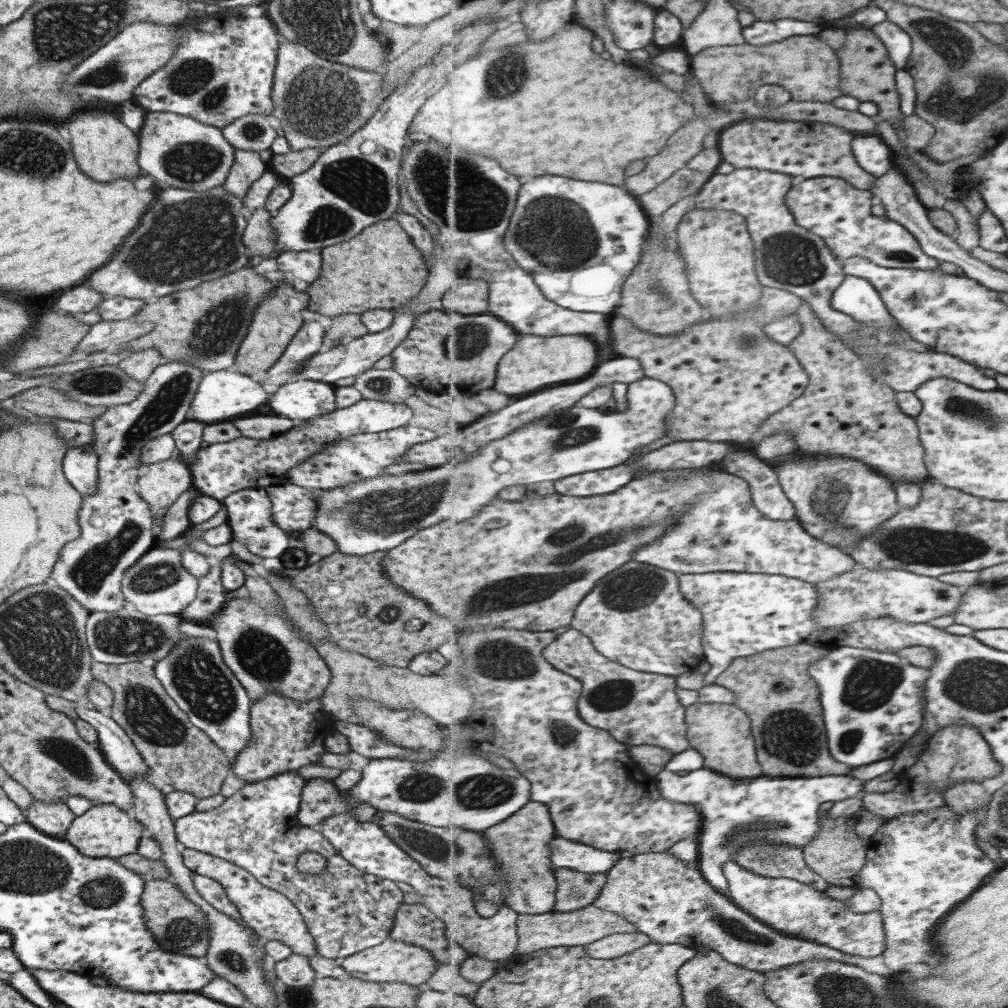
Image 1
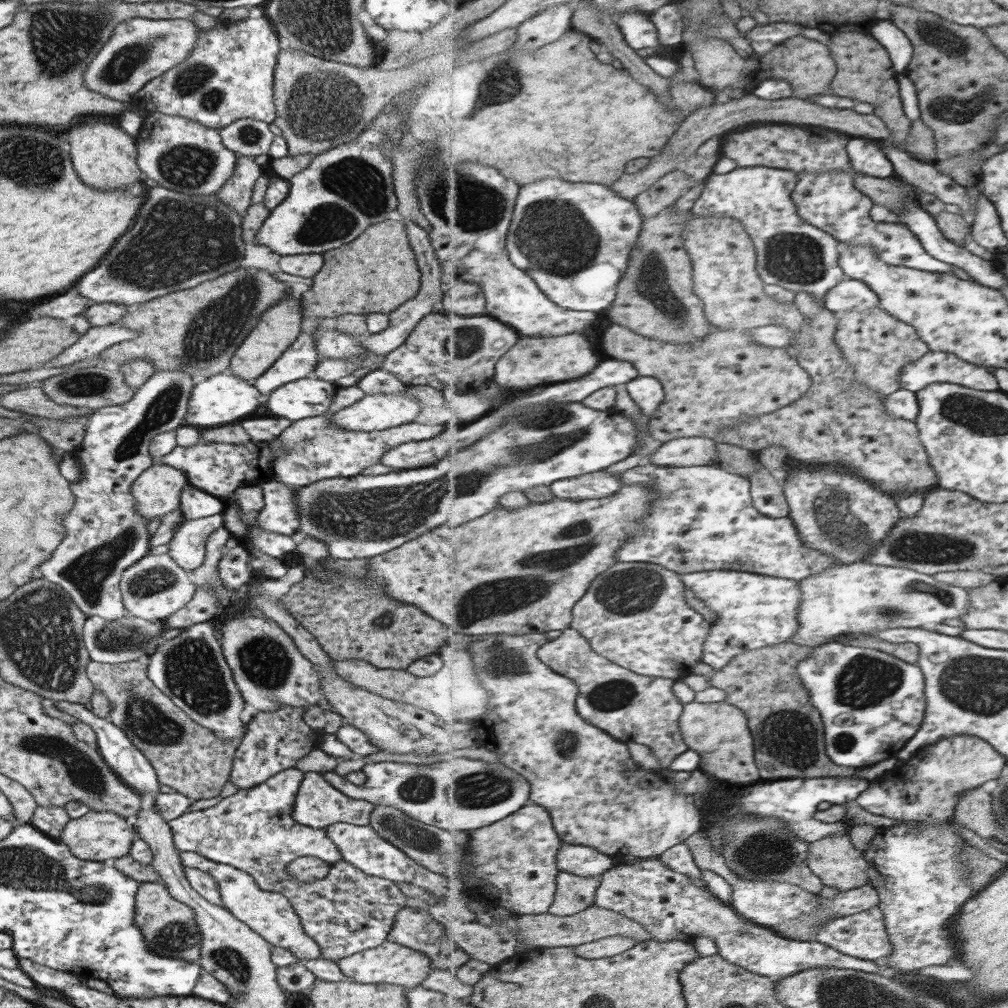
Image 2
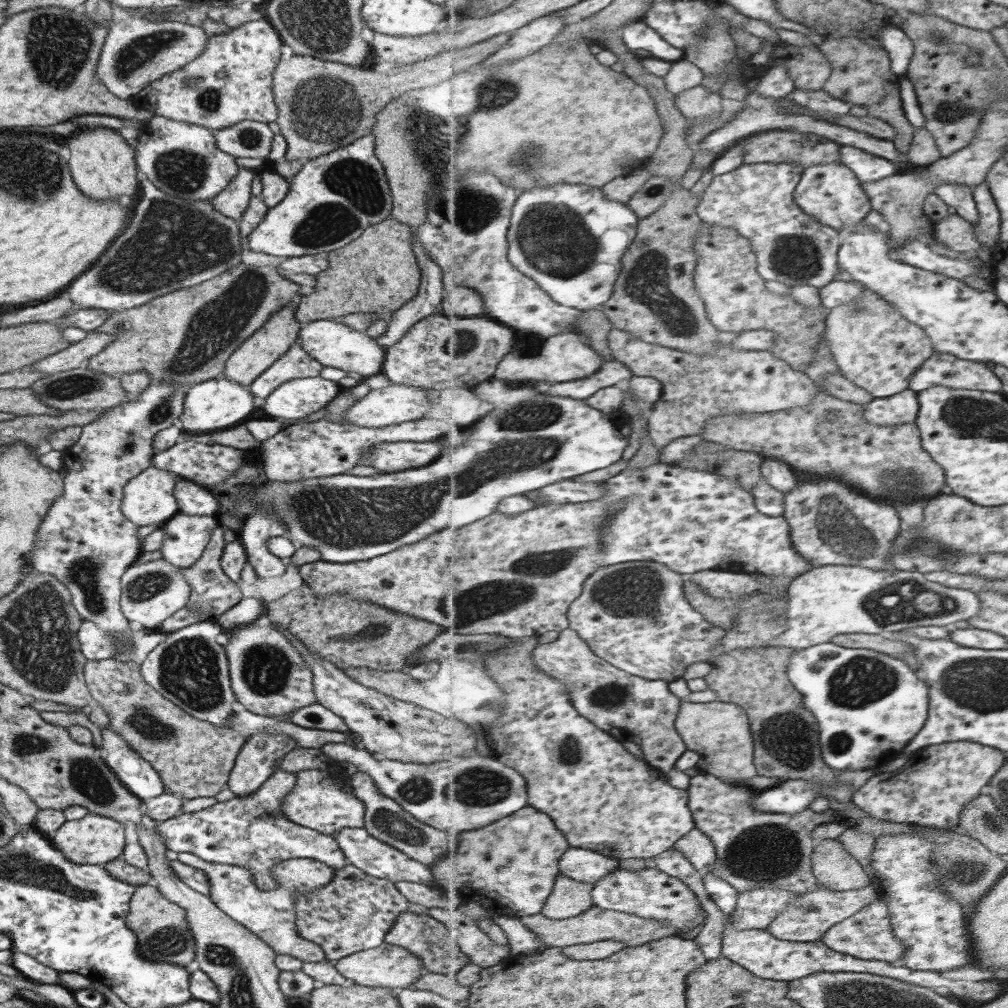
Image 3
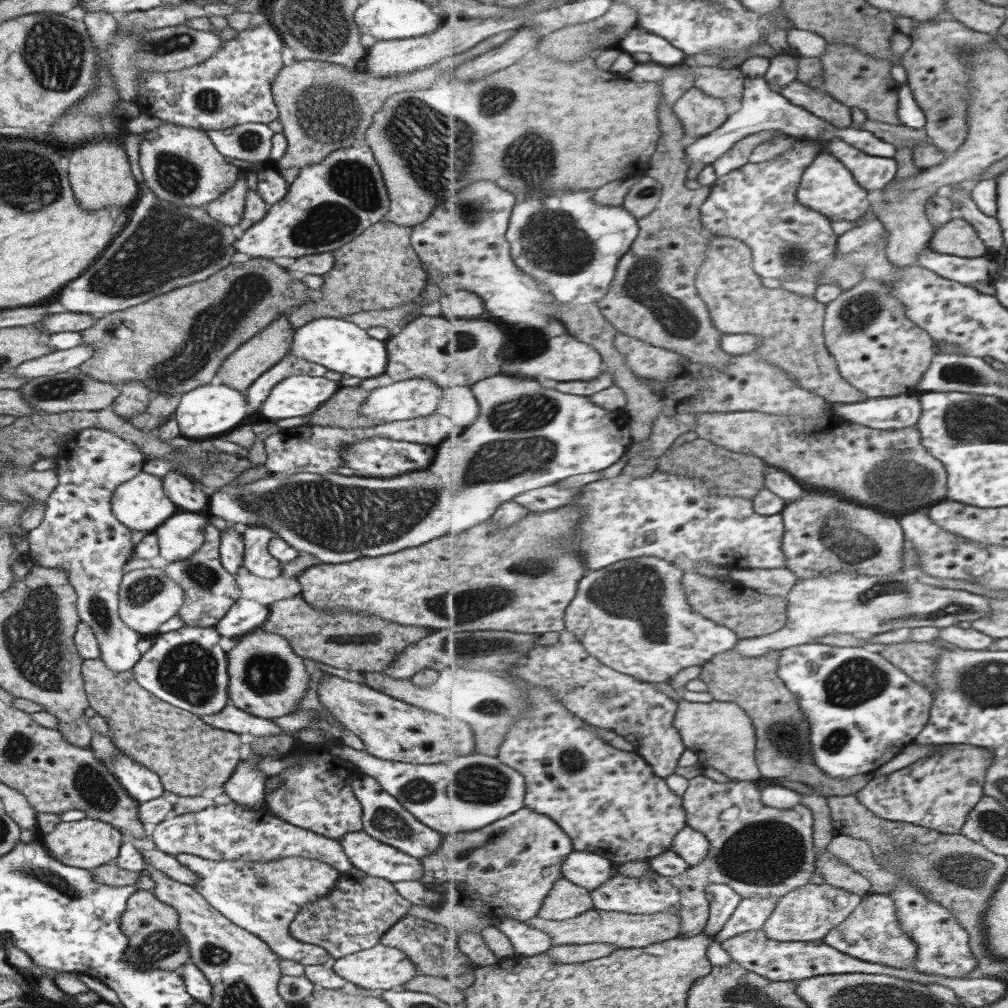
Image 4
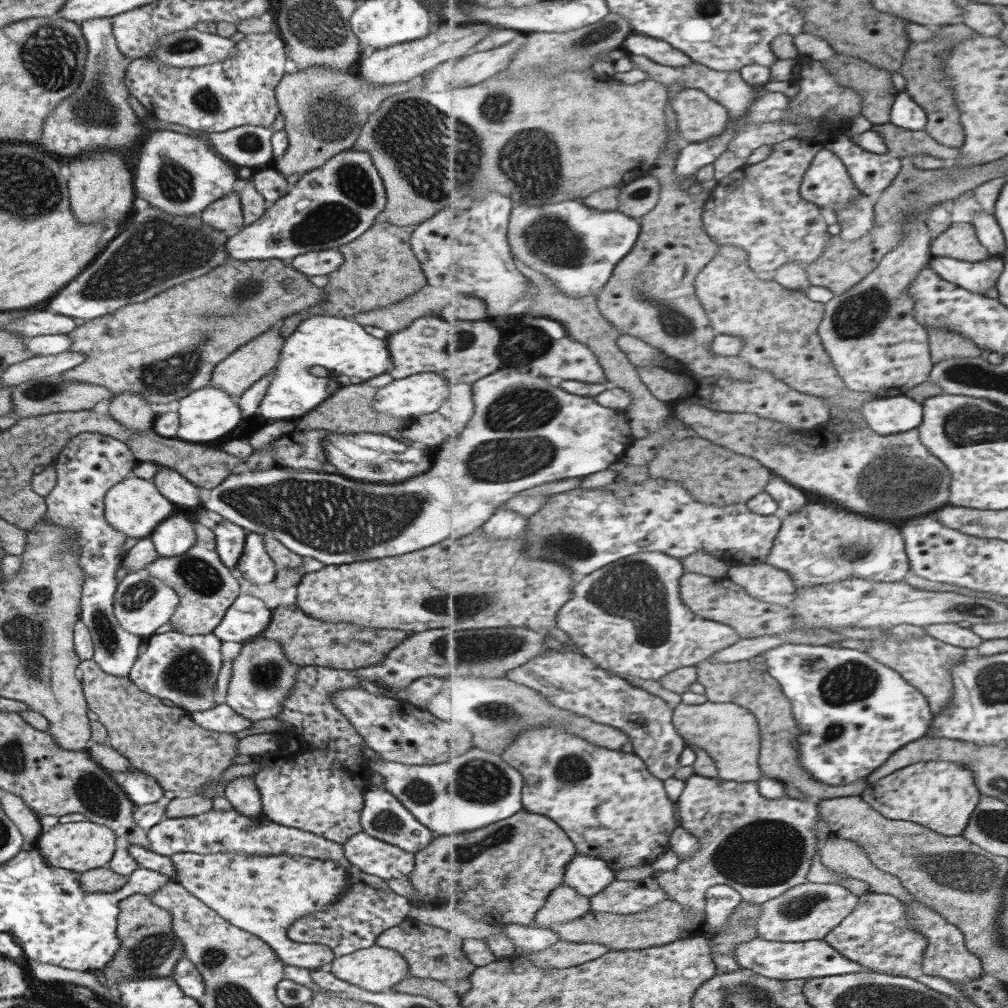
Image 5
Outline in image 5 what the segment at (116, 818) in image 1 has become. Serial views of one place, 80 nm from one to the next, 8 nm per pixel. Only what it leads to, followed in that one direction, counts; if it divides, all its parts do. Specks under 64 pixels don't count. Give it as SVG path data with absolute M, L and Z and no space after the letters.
M81 821L55 824L49 831L38 835L33 847L39 851L39 854L43 857L47 865L82 873L91 869L107 866L118 844L119 842L116 836L111 830L107 829L107 826Z

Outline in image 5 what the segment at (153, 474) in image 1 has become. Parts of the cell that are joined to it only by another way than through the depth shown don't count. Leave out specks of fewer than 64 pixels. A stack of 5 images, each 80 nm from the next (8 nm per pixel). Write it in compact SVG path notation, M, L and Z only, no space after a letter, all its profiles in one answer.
M127 476L116 482L104 494L104 519L125 538L137 540L149 536L150 532L169 516L173 503L169 502L156 488L151 480L135 476Z

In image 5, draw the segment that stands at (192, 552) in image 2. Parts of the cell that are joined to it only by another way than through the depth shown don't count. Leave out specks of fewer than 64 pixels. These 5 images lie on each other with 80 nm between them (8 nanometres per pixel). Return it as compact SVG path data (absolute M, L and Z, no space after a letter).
M174 515L162 520L149 534L158 557L185 555L196 541L194 525L185 515Z

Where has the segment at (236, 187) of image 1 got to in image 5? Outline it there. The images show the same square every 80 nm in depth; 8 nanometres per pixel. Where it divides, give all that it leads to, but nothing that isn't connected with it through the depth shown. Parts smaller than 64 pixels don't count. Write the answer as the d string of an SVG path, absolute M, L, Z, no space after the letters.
M235 189L221 197L218 201L213 201L200 213L199 218L214 229L225 231L240 226L242 224L242 212L240 200Z

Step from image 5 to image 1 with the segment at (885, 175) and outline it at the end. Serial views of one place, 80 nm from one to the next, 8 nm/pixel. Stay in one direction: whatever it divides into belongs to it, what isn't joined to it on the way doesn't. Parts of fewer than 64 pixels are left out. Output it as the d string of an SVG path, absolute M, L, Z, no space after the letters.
M855 134L852 149L859 164L867 172L876 177L890 172L894 153L881 135Z

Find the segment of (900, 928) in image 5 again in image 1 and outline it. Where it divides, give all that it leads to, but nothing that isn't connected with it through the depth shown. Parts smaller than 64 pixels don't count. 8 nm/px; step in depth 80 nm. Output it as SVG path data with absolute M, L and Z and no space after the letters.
M735 861L726 862L723 872L729 881L729 898L778 932L823 943L847 954L867 958L885 954L886 927L879 909L867 914L856 913L845 901L833 900L804 882L792 878L764 877Z

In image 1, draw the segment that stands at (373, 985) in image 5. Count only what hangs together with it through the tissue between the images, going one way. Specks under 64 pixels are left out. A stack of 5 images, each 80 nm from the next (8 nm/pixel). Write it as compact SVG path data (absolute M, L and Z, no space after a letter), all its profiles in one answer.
M387 937L378 945L370 946L338 960L347 976L371 982L400 982L411 986L423 987L425 982L438 968L432 954L412 944Z

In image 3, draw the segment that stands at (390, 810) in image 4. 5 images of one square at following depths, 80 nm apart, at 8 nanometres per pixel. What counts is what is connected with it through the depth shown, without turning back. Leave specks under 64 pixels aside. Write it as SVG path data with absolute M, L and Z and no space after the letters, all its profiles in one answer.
M354 770L349 780L352 790L351 794L355 798L359 798L364 804L363 828L373 838L395 847L409 858L424 864L426 867L429 867L433 862L439 862L440 857L443 859L443 856L450 849L450 842L454 842L454 849L457 852L460 839L459 832L447 833L445 831L435 830L434 827L426 826L422 822L418 822L407 812L404 812L394 800L377 793L375 783L363 772Z

